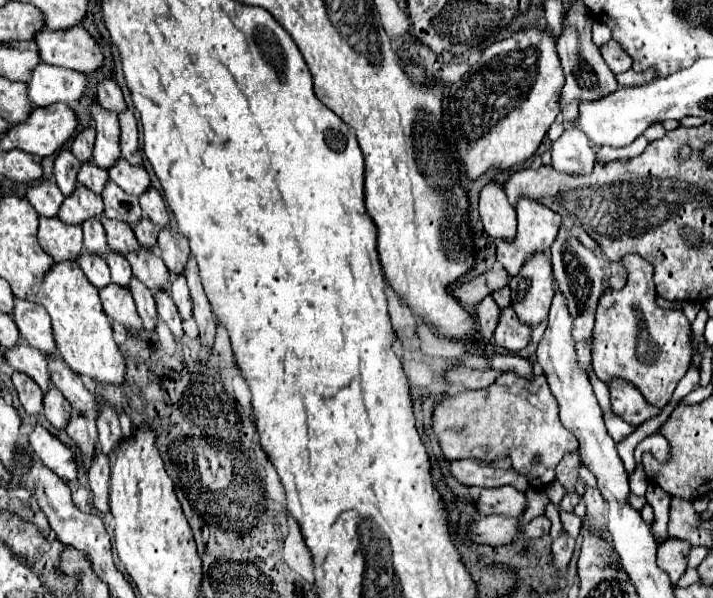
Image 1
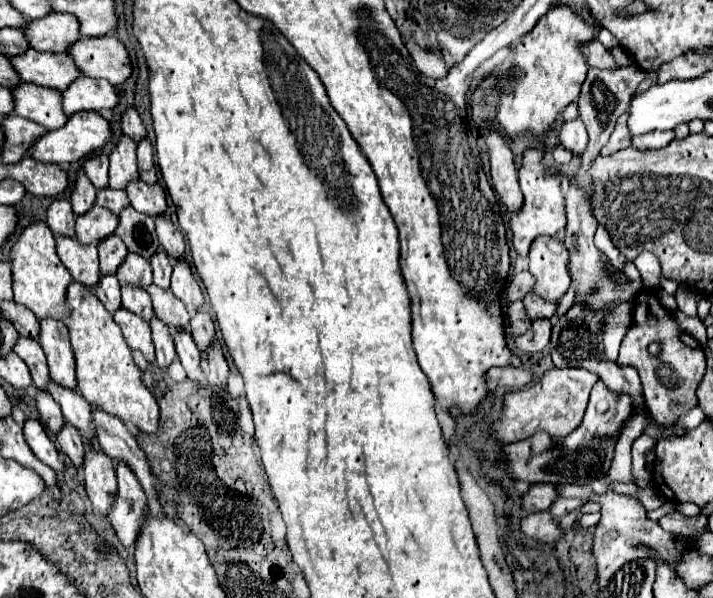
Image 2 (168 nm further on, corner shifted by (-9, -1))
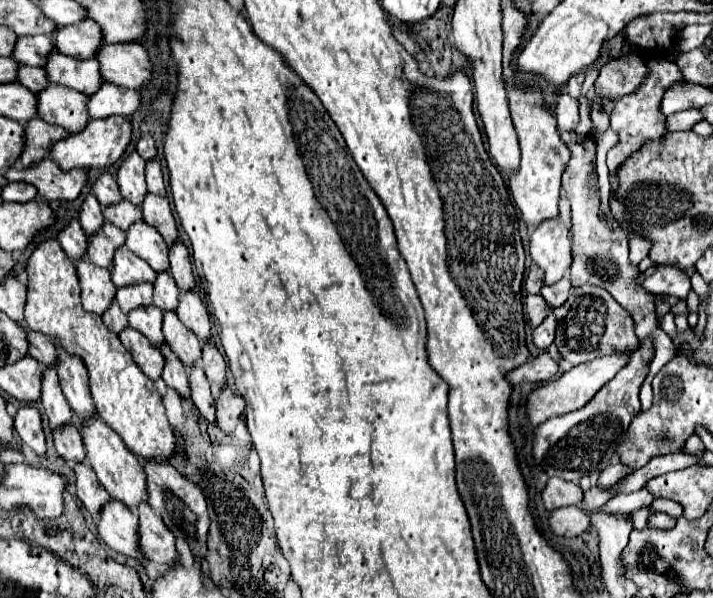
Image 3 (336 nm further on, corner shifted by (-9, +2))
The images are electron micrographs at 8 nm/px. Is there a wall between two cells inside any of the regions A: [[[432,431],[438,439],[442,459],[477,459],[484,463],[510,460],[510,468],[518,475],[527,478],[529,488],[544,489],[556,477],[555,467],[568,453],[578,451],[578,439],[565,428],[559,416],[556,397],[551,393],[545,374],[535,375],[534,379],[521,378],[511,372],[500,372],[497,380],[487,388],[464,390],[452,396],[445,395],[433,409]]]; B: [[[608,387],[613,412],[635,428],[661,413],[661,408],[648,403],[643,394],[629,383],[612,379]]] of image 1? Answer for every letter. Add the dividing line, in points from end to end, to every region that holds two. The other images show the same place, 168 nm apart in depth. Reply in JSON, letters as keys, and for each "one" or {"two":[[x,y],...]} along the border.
{"A":"one","B":"one"}

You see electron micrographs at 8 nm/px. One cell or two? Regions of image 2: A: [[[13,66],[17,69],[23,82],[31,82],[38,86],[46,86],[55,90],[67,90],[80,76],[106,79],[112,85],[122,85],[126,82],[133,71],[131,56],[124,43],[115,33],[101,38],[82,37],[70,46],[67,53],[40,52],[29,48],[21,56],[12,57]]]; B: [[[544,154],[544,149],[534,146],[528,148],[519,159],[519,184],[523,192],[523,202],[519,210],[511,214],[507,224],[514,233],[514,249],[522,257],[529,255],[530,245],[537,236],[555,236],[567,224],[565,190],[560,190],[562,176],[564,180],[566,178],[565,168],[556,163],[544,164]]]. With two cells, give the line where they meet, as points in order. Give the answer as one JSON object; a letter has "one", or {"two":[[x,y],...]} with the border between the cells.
{"A":{"two":[[66,53],[72,57],[73,62],[83,74]]},"B":"one"}

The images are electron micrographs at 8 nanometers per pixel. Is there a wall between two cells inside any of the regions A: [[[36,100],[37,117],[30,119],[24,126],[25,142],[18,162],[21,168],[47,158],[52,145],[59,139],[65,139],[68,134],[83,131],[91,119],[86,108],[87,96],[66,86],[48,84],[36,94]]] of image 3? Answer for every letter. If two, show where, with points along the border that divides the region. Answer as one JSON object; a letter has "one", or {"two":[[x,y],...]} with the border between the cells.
{"A":{"two":[[37,117],[52,124],[62,126],[69,133]]}}

